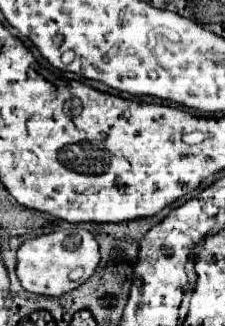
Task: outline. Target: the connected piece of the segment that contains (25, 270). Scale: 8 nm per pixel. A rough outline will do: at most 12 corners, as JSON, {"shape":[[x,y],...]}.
{"shape":[[69,228],[25,240],[27,292],[61,296],[91,278],[99,246]]}

